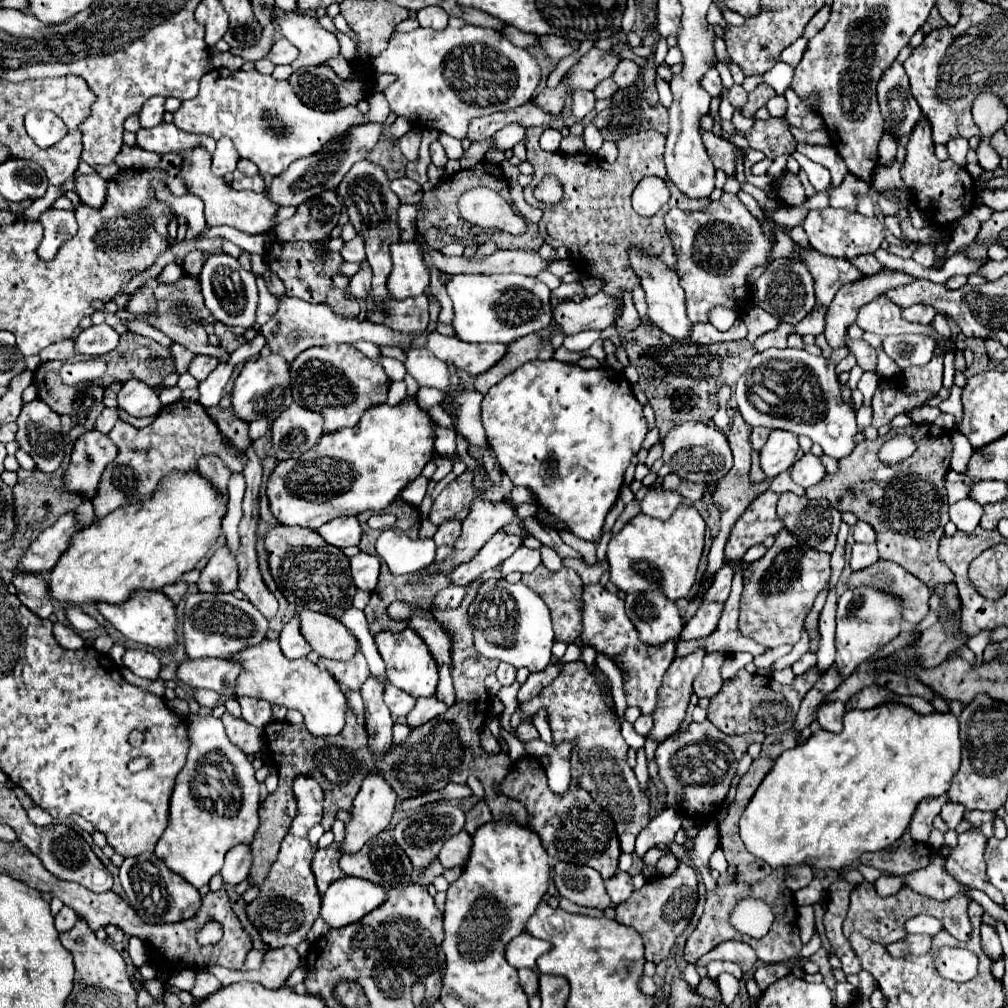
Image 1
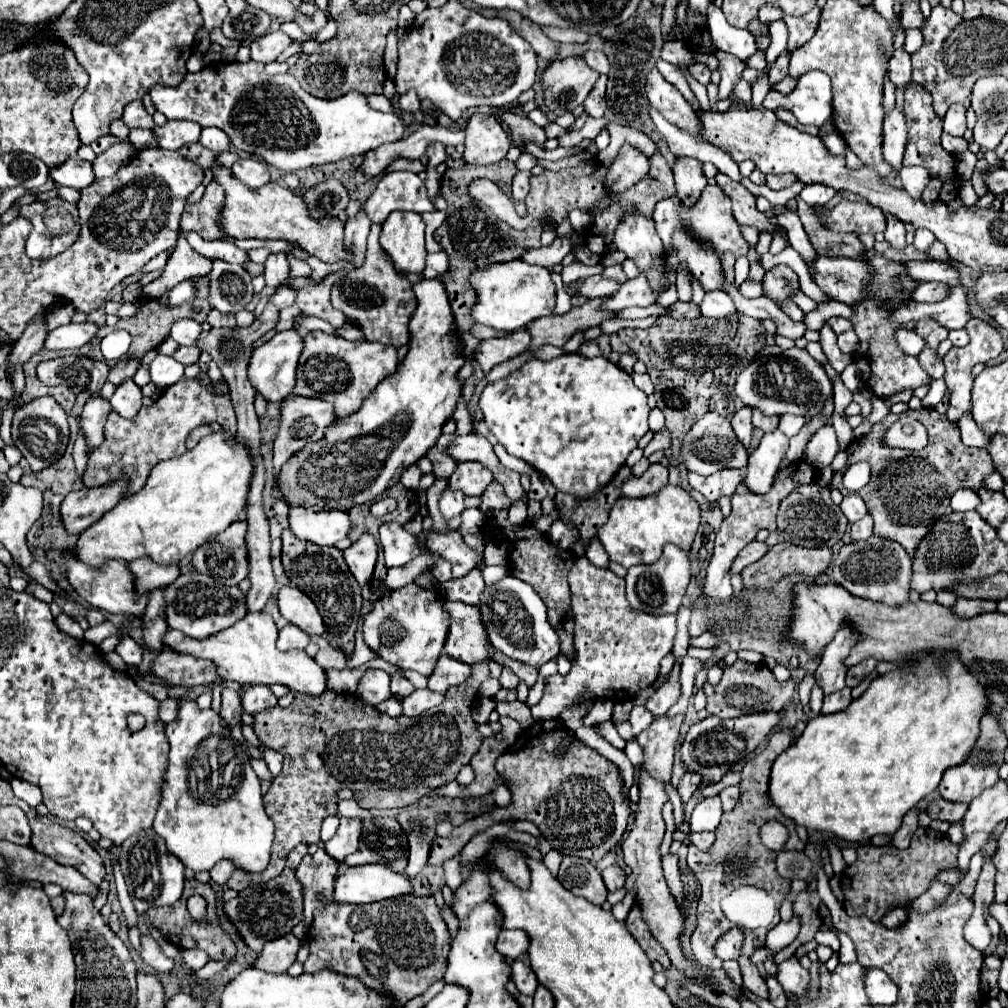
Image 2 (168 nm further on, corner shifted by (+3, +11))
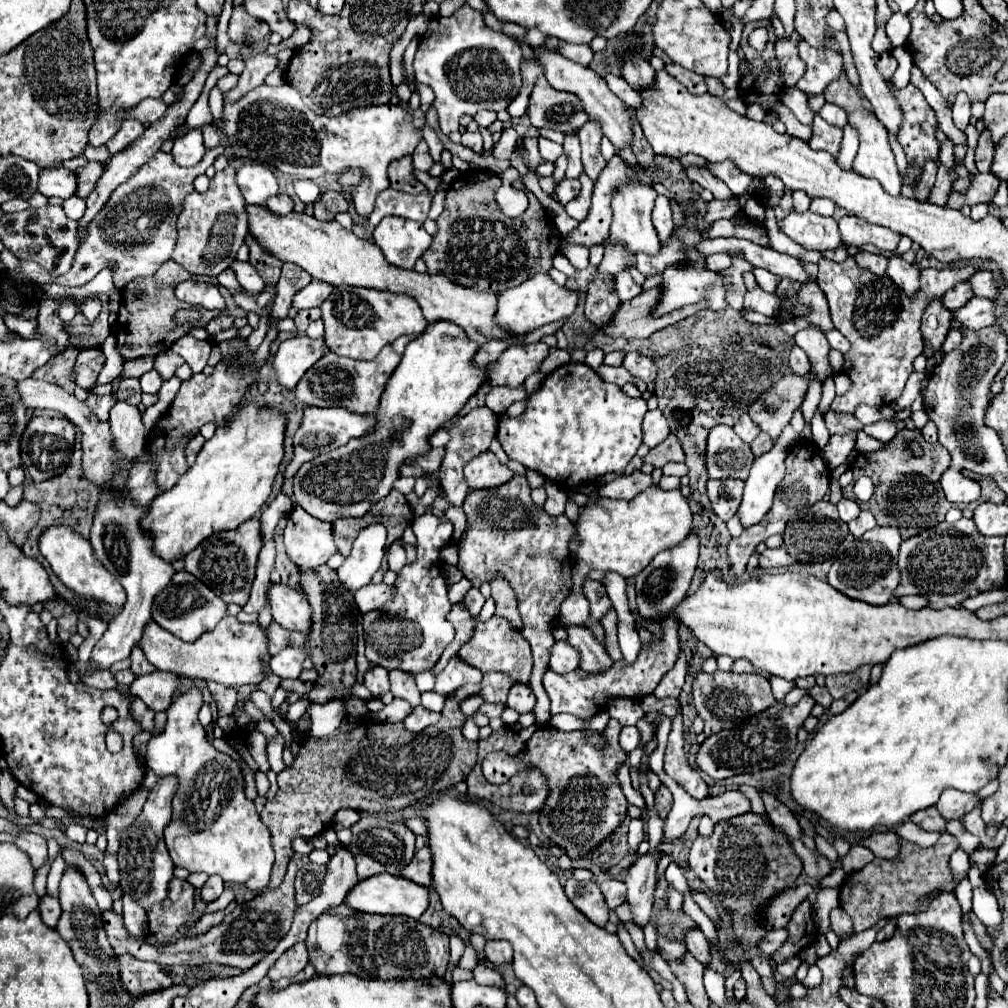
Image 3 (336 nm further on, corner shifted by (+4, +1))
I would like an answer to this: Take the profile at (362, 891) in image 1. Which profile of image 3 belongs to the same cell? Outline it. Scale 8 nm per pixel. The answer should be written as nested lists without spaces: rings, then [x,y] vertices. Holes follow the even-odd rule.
[[[377,874],[377,876],[369,876],[369,878],[357,882],[349,890],[345,904],[353,910],[367,912],[367,914],[405,914],[411,918],[419,918],[429,904],[429,894],[427,894],[425,886],[419,886],[419,884],[415,884],[403,876]]]

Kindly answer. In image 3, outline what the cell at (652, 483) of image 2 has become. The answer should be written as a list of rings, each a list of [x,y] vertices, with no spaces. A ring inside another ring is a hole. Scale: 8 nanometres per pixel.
[[[633,472],[631,476],[621,476],[613,482],[607,482],[599,486],[599,494],[605,498],[621,498],[621,500],[631,500],[649,486],[653,486],[653,478],[643,472]]]

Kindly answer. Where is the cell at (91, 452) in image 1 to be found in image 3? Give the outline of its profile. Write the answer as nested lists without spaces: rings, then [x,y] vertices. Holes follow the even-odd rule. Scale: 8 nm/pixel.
[[[89,396],[87,398],[87,406],[91,408],[91,412],[99,418],[99,422],[107,422],[107,418],[109,418],[109,410],[113,408],[113,404],[115,404],[115,398],[111,398],[111,396]]]

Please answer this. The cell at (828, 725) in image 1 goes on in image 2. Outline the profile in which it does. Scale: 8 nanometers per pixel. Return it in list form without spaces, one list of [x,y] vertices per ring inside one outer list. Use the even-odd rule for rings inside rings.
[[[850,688],[838,690],[838,692],[834,692],[834,694],[826,694],[826,696],[824,696],[824,706],[822,706],[822,712],[824,712],[824,714],[834,714],[834,712],[840,712],[840,710],[844,710],[850,702],[852,702]]]

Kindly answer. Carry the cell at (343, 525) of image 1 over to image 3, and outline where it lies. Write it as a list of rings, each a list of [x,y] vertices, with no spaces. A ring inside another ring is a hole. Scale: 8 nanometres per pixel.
[[[295,506],[289,514],[283,544],[289,558],[303,570],[327,564],[327,560],[337,552],[333,524],[313,518],[301,506]]]

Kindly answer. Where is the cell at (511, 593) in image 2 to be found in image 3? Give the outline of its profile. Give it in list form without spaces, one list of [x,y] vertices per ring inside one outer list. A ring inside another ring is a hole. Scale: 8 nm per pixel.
[[[557,640],[549,650],[549,670],[555,670],[557,674],[567,674],[577,666],[579,666],[579,654],[573,650],[573,646],[569,646],[569,642]]]

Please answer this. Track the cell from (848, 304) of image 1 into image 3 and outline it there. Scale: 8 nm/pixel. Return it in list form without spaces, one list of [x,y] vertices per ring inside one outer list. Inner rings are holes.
[[[977,272],[967,280],[967,284],[971,286],[973,296],[977,296],[977,298],[993,298],[995,296],[995,284],[993,284],[991,272]]]

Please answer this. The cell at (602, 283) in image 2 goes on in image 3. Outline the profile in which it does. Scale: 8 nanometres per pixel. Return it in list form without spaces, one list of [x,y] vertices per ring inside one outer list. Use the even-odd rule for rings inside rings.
[[[619,272],[613,278],[613,286],[615,286],[615,294],[619,296],[621,302],[635,298],[637,294],[641,294],[641,286],[637,286],[631,278],[629,272]]]

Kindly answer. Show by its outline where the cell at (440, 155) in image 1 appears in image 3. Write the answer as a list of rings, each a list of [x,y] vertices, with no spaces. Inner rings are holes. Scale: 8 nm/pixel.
[[[421,140],[413,152],[413,164],[417,170],[423,170],[423,172],[429,172],[431,166],[433,166],[433,158],[429,154],[429,148],[427,148],[427,142]]]

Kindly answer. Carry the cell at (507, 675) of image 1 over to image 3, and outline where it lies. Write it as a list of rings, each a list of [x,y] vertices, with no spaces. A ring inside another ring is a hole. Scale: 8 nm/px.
[[[515,684],[515,686],[509,690],[507,706],[513,708],[513,710],[517,710],[519,714],[523,714],[523,712],[533,712],[535,696],[533,696],[531,688],[525,686],[525,684]]]

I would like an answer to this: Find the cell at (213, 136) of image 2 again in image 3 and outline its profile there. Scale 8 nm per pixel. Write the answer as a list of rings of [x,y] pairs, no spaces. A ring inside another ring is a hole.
[[[203,126],[203,138],[205,138],[205,148],[213,150],[221,142],[221,134],[215,126]]]

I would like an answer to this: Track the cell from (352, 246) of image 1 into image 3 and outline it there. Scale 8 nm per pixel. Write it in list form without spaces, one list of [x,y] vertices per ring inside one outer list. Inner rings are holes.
[[[387,188],[377,196],[375,210],[369,216],[369,224],[377,226],[385,216],[401,216],[415,222],[423,222],[427,218],[429,206],[431,206],[431,198],[427,192],[413,196],[413,194]]]

